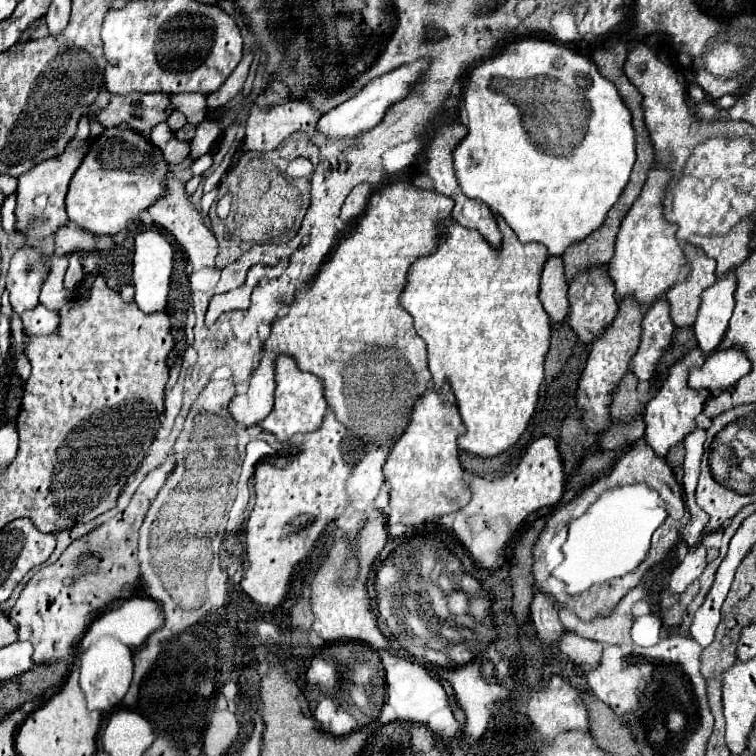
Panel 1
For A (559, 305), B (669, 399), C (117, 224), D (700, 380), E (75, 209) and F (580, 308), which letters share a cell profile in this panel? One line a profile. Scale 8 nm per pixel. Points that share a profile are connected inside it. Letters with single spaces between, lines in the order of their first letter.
A
B
C E
D
F

